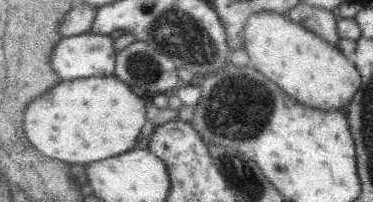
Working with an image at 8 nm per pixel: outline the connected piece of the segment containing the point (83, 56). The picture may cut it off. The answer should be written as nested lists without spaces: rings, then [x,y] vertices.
[[[85,32],[63,37],[49,64],[61,79],[111,76],[116,70],[116,55],[111,36]]]

